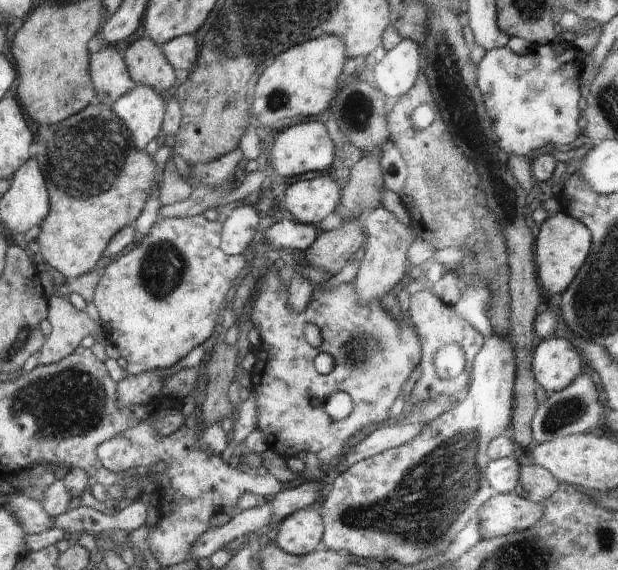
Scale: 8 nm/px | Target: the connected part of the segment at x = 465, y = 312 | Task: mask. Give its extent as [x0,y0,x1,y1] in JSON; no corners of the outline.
[452,284,493,342]

